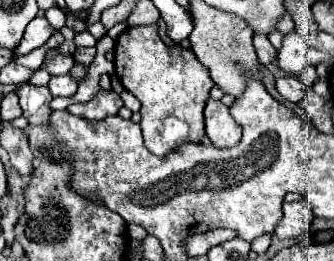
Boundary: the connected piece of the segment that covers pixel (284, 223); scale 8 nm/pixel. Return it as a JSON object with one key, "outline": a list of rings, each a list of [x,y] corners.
{"outline":[[[303,200],[291,202],[291,204],[285,202],[283,204],[283,218],[275,226],[273,234],[279,240],[283,240],[283,238],[297,240],[309,232],[313,218],[315,218],[315,214],[307,202],[303,202]]]}

